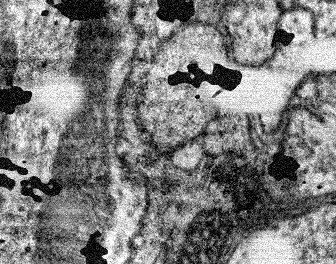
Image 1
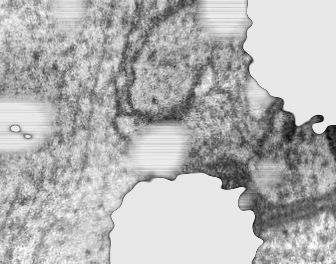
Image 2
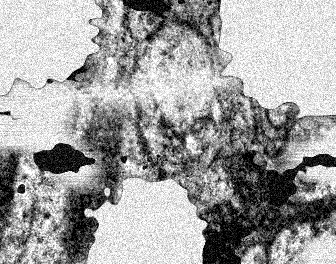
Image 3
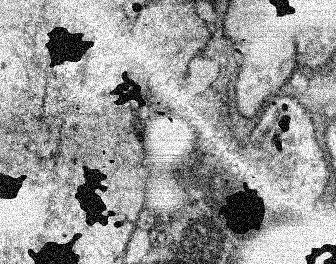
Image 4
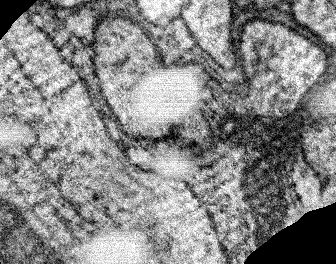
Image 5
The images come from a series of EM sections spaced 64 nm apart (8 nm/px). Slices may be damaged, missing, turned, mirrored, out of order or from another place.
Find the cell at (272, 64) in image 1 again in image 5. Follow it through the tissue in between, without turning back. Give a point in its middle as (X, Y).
(208, 17)

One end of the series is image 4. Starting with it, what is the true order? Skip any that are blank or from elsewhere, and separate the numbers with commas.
4, 2, 5, 3, 1

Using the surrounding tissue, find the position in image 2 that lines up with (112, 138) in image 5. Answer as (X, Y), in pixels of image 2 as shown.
(116, 99)

